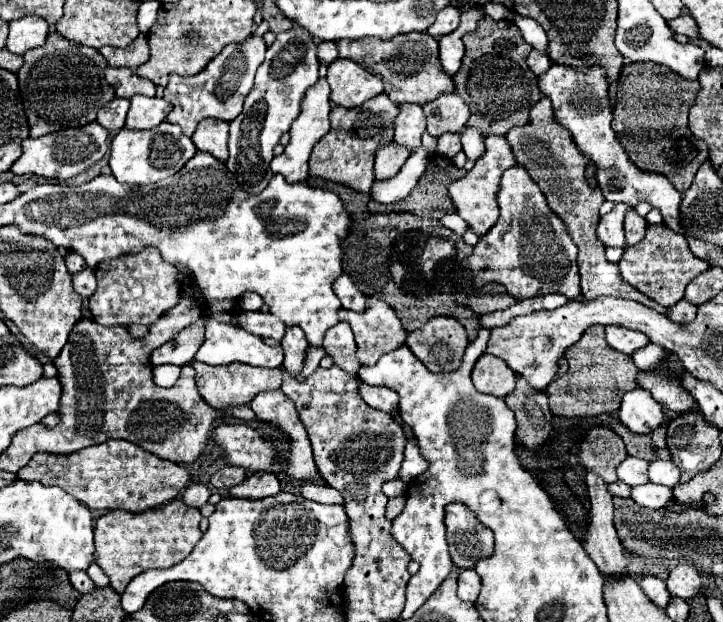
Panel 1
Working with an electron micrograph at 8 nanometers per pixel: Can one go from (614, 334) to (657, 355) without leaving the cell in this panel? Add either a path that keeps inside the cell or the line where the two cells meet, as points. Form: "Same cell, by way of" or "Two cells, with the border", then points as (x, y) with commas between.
Two cells, with the border (632, 357), (632, 354), (635, 351), (639, 351), (640, 348), (643, 348), (645, 345), (648, 345), (649, 341)

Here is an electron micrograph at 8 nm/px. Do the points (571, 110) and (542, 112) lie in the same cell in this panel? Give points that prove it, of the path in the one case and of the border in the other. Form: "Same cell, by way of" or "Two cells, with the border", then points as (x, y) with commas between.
Two cells, with the border (543, 97), (548, 97), (551, 100), (553, 113), (558, 124), (561, 124), (572, 133), (576, 148), (588, 157), (589, 162)

